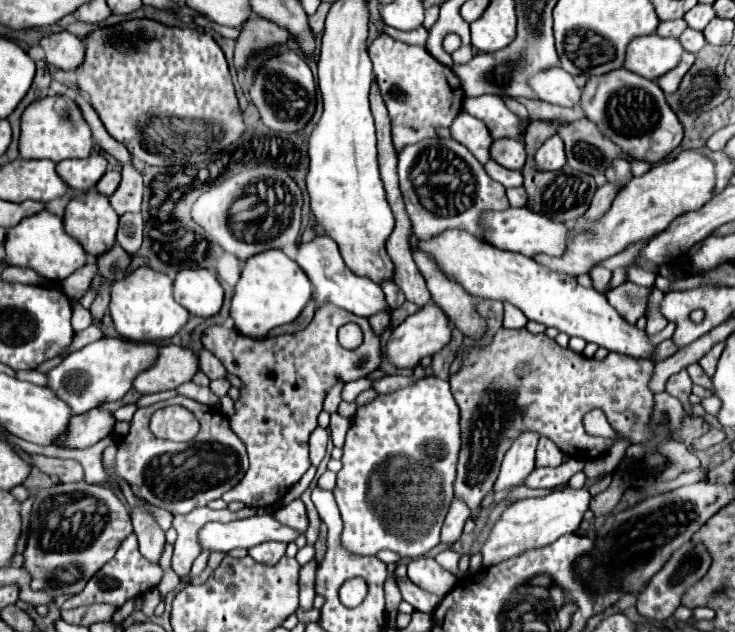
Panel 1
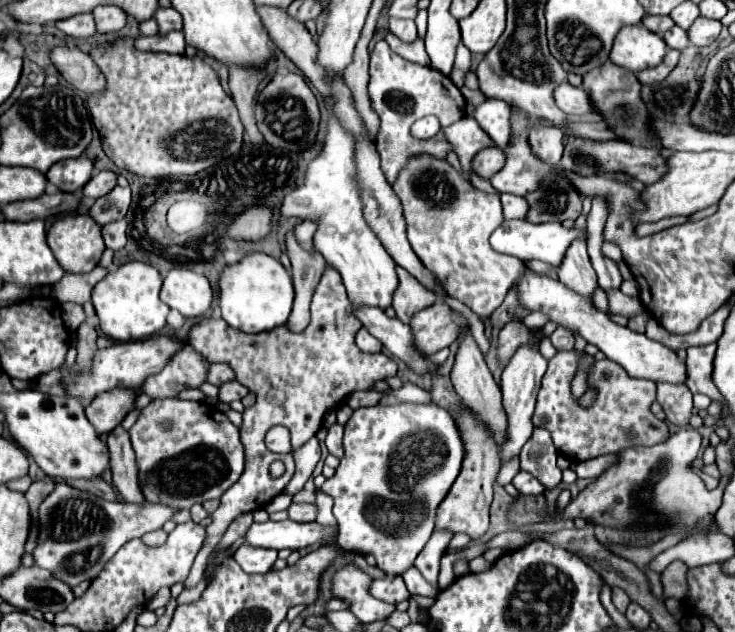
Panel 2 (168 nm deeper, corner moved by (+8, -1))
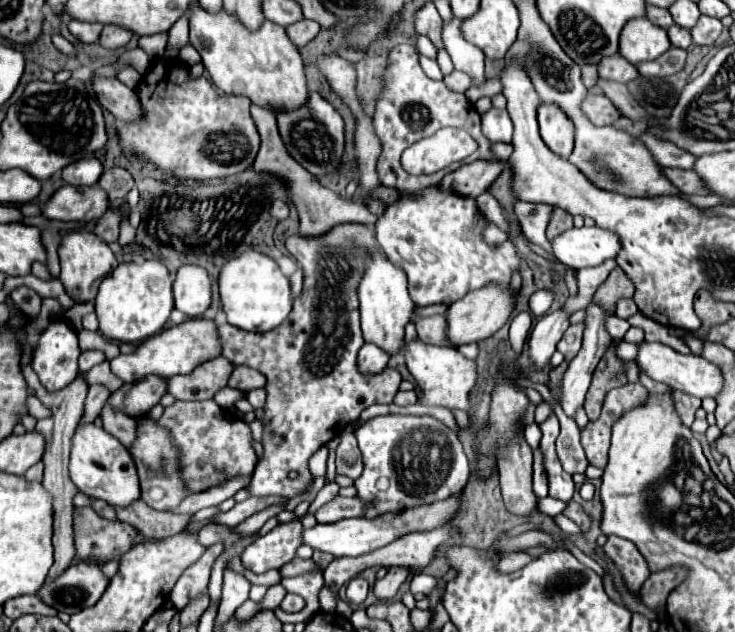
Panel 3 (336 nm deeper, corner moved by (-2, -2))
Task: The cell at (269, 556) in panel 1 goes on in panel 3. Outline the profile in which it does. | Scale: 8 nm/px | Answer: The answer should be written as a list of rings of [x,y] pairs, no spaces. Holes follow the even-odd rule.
[[[286,522],[278,524],[266,536],[252,542],[240,556],[242,566],[254,574],[264,574],[272,568],[282,568],[296,556],[296,550],[302,546],[302,524]]]

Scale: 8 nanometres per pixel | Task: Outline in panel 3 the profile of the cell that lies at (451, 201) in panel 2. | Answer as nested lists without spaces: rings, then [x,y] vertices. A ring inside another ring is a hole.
[[[436,186],[426,190],[414,192],[414,196],[400,198],[396,204],[386,208],[386,214],[376,222],[376,238],[382,246],[384,254],[390,262],[406,272],[408,278],[408,292],[416,306],[430,306],[430,304],[446,304],[464,298],[468,292],[486,286],[486,282],[500,282],[508,284],[512,272],[518,270],[520,258],[508,242],[504,242],[498,250],[492,250],[482,240],[482,228],[486,226],[486,218],[480,214],[476,200],[462,198],[454,192],[440,192]]]

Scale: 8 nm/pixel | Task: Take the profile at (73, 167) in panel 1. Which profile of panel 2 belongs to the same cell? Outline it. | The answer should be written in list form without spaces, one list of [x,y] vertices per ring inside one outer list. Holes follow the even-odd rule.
[[[76,157],[76,159],[64,159],[54,163],[48,173],[46,179],[50,183],[54,183],[60,191],[64,193],[74,193],[76,189],[82,189],[88,179],[92,177],[92,161],[88,157]]]

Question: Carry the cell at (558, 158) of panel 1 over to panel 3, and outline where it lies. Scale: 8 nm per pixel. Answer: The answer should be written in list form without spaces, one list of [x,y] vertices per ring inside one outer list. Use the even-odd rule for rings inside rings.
[[[542,102],[538,106],[538,126],[542,140],[546,146],[562,156],[568,158],[574,148],[574,122],[568,118],[568,114],[554,104]]]

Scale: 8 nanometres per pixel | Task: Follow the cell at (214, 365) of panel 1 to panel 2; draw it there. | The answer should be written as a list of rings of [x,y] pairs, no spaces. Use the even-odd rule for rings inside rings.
[[[208,363],[208,373],[206,373],[206,381],[212,385],[222,385],[224,381],[232,381],[234,379],[234,371],[224,365],[224,363]]]

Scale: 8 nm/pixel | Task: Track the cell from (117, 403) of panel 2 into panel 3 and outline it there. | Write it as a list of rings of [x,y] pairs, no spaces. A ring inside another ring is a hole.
[[[146,376],[140,382],[124,384],[120,390],[116,390],[110,396],[110,404],[114,404],[114,408],[120,408],[130,416],[140,416],[150,408],[154,408],[160,402],[160,398],[166,394],[166,390],[168,386],[164,378]]]

